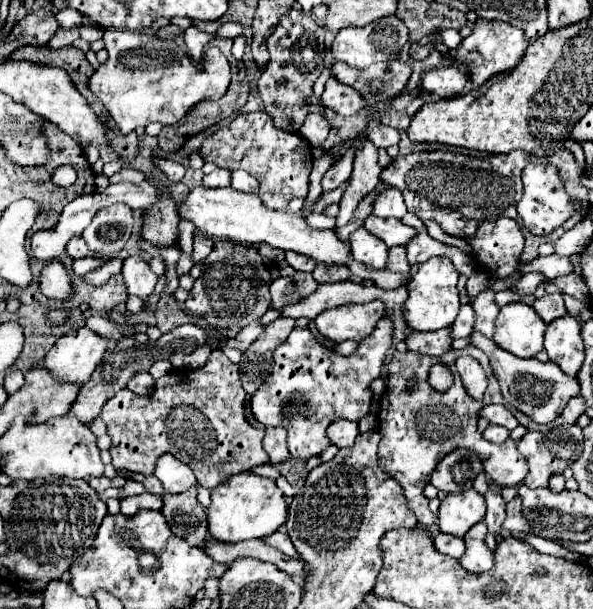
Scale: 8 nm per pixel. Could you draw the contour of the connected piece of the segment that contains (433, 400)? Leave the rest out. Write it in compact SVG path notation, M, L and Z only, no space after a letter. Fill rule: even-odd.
M465 347L461 351L447 351L441 357L429 357L413 351L397 351L389 363L389 377L387 377L387 391L381 401L381 409L377 413L379 421L379 465L385 473L389 473L393 479L399 481L403 487L403 495L409 503L409 509L417 515L419 523L429 527L437 521L437 515L429 509L429 499L423 495L423 487L429 483L429 477L435 469L435 465L453 449L467 447L473 449L483 457L483 467L487 477L497 483L499 487L515 487L519 485L527 475L527 461L515 451L515 443L507 441L503 445L487 443L481 433L477 431L477 413L481 405L489 403L501 403L505 405L505 399L501 397L499 383L495 375L491 373L491 365L483 351L475 347ZM461 355L471 355L481 363L485 371L489 371L489 387L485 391L483 401L475 401L463 387L463 381L459 377L459 371L455 367L455 359ZM433 363L447 363L453 371L455 383L445 393L435 391L429 383L429 369ZM409 383L413 383L409 387Z

